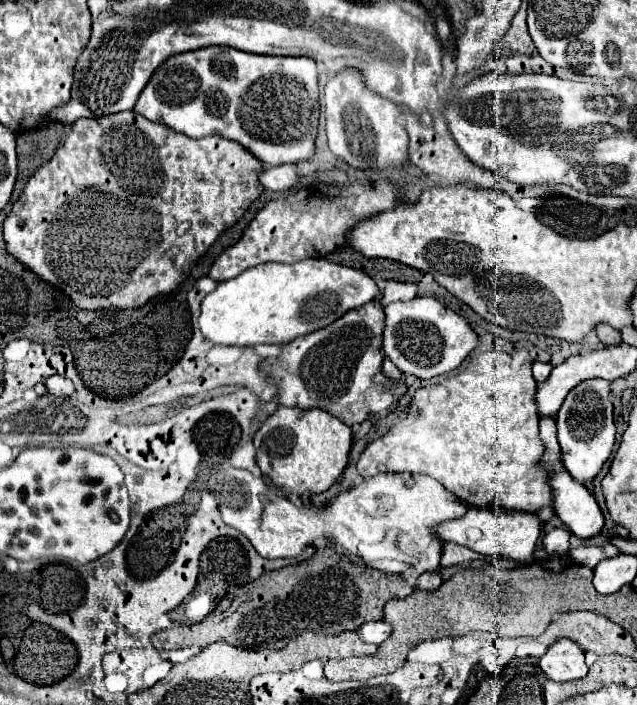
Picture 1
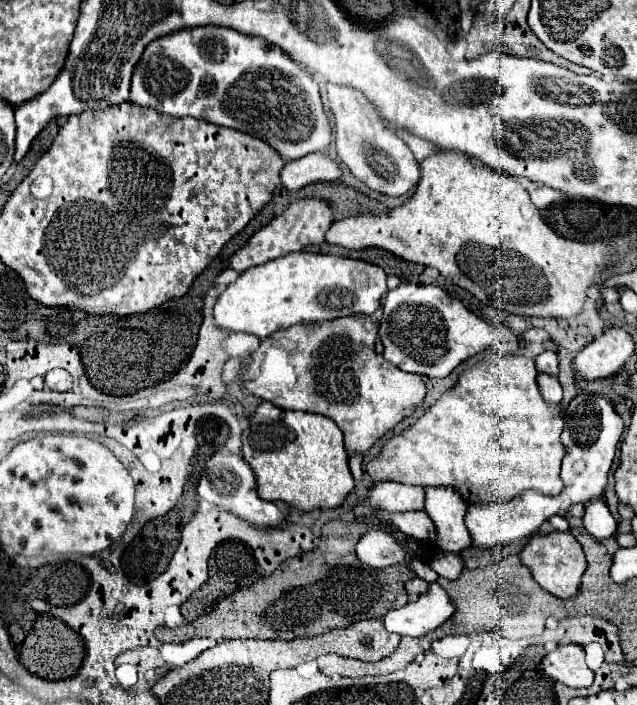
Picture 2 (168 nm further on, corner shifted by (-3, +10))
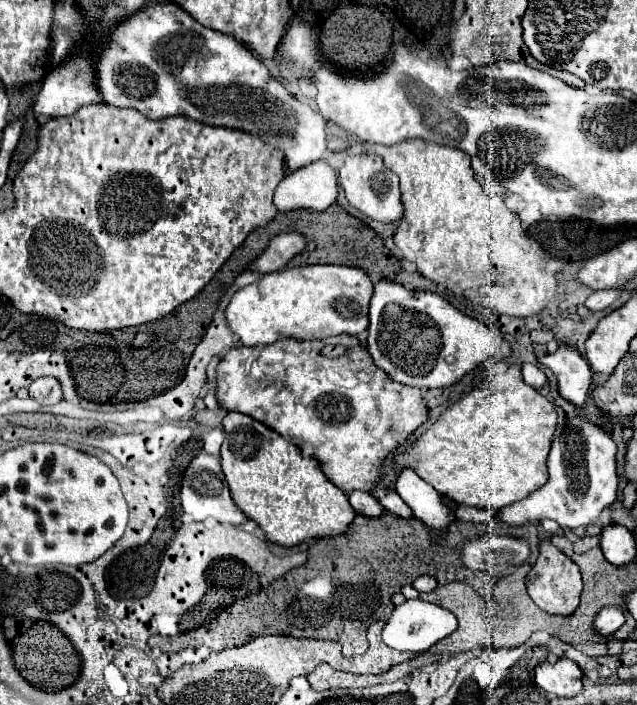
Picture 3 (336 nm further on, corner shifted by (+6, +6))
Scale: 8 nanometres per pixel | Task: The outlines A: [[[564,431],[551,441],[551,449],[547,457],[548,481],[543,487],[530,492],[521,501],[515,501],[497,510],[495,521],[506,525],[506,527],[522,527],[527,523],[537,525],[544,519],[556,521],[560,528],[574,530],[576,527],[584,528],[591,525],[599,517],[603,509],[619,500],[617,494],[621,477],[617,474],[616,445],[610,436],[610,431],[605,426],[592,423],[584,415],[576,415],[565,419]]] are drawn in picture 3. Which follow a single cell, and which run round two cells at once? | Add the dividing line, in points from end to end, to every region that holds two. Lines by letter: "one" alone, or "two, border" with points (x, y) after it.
A: one

